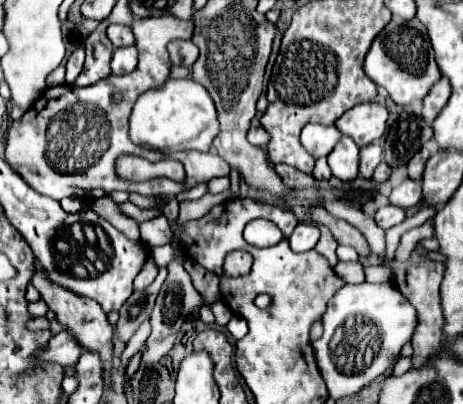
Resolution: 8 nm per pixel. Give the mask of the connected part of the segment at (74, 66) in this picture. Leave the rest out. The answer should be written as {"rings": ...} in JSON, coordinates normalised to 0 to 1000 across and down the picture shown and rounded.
{"rings":[[[164,126],[143,151],[143,205],[156,210],[181,166],[181,126]]]}

